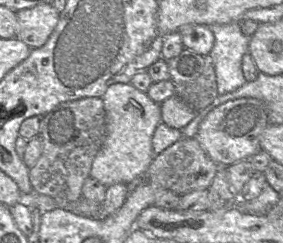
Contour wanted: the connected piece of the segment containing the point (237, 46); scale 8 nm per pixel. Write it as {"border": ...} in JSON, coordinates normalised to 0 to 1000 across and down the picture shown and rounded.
{"border":[[[845,95],[735,111],[760,152],[739,235],[760,280],[770,387],[792,391],[869,342],[855,239],[880,214],[887,152],[855,136]]]}

